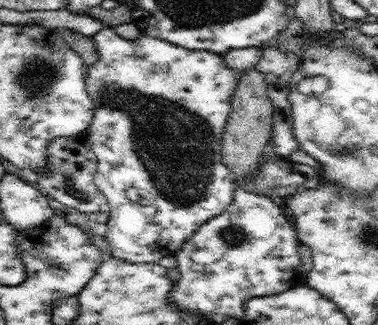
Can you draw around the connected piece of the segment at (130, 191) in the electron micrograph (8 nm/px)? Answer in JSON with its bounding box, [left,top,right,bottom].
[85,27,240,263]

